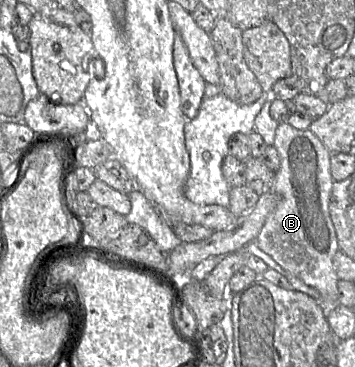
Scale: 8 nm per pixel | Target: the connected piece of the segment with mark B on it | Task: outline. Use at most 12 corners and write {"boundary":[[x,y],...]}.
{"boundary":[[279,123],[277,205],[255,242],[337,303],[332,153]]}

